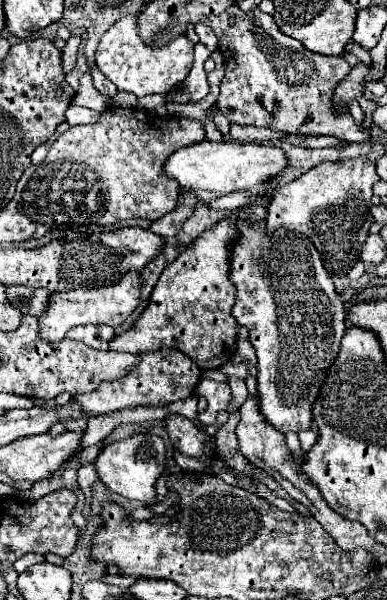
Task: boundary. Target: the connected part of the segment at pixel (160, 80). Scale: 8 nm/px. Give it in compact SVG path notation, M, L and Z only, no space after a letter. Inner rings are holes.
M121 17L121 21L103 35L95 53L95 65L117 89L131 91L137 97L145 97L149 93L167 95L173 87L179 87L187 79L193 67L193 43L187 37L177 37L163 49L147 47L137 35L135 23L137 17Z

